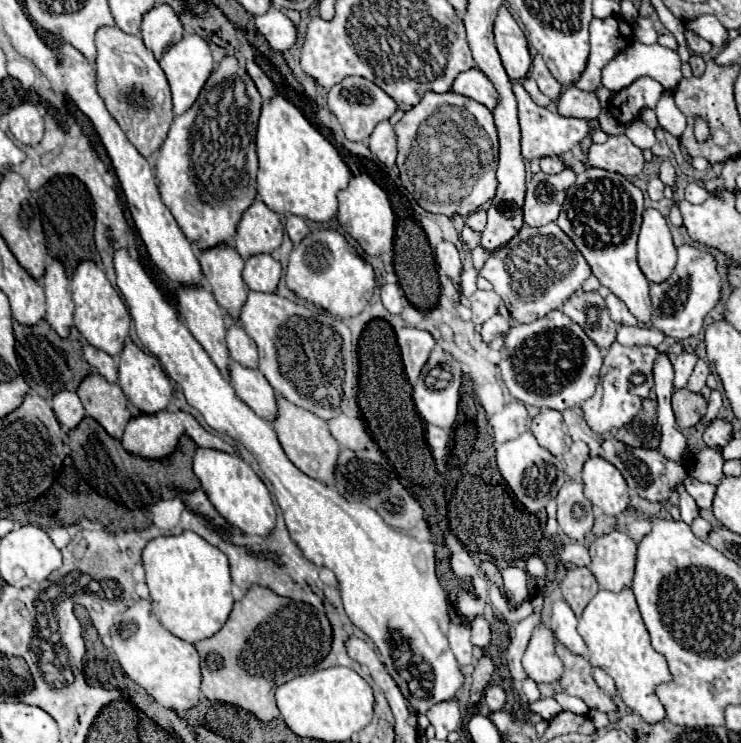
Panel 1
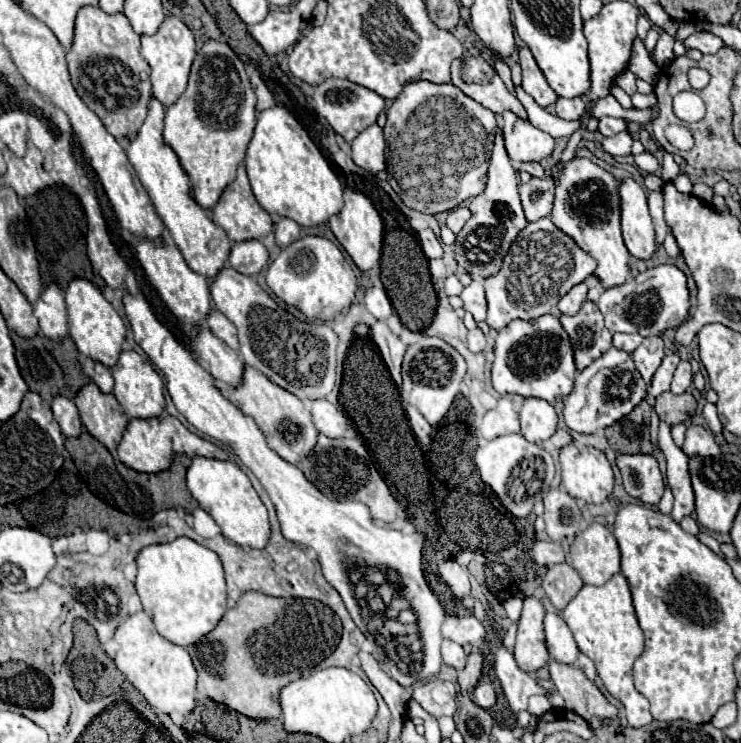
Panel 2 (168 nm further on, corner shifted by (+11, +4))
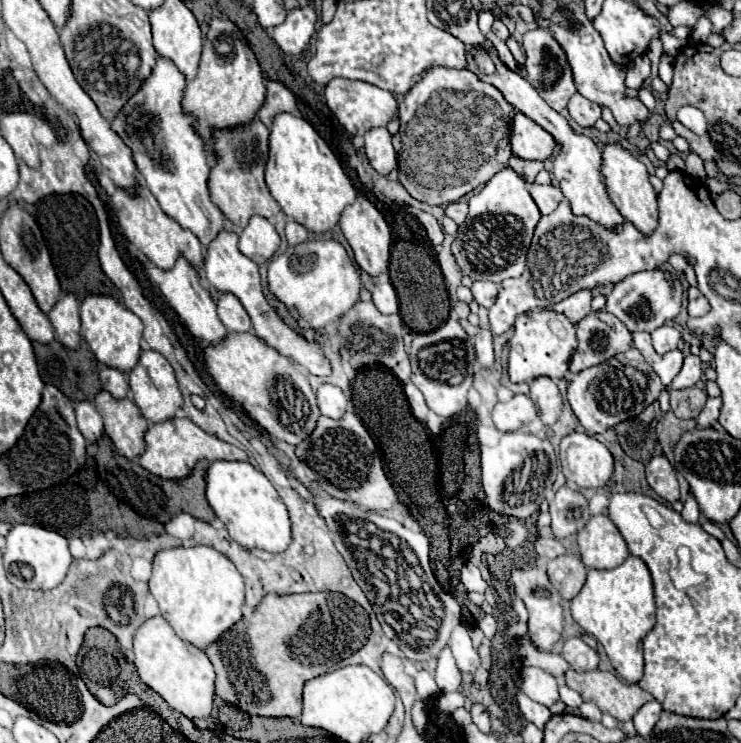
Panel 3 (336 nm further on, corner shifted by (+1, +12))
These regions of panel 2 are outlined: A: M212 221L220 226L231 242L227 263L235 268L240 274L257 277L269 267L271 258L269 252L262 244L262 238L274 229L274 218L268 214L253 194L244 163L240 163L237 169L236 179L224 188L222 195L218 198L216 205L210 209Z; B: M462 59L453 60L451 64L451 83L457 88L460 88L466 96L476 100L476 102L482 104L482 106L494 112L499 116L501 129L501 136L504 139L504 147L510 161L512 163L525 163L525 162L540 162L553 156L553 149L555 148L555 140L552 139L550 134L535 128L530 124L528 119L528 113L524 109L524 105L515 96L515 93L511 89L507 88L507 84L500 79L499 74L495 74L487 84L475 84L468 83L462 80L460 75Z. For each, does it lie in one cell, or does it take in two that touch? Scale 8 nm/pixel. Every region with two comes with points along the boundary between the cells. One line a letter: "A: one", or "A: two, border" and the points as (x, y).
A: two, border (261, 241), (258, 239), (244, 239), (232, 244)
B: two, border (499, 116), (508, 110), (513, 111), (528, 121)

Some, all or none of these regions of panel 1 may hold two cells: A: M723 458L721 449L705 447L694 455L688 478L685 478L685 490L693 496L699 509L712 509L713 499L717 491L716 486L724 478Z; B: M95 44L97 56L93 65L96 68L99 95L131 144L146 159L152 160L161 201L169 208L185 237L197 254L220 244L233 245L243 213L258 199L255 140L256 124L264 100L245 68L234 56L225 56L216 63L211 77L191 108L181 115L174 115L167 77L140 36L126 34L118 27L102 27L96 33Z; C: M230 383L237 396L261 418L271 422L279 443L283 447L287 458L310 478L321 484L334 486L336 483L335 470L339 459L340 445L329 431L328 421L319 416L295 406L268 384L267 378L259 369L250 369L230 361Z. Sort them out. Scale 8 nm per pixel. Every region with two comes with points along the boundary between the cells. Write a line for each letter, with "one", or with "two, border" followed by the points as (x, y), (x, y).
A: two, border (688, 475), (691, 475), (700, 482), (710, 483), (715, 486)
B: two, border (174, 115), (166, 138), (155, 152), (152, 160)
C: two, border (278, 395), (276, 398), (277, 414), (272, 423)

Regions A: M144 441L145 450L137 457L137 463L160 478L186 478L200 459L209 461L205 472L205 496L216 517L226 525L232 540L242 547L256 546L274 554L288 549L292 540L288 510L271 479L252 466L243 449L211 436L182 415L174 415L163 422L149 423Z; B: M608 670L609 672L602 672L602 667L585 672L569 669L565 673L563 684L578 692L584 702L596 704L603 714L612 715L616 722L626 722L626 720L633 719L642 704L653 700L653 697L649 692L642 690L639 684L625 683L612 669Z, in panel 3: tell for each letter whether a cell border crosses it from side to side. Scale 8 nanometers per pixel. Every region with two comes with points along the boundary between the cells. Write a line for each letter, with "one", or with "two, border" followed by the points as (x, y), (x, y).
A: two, border (247, 460), (214, 459), (209, 462)
B: one

